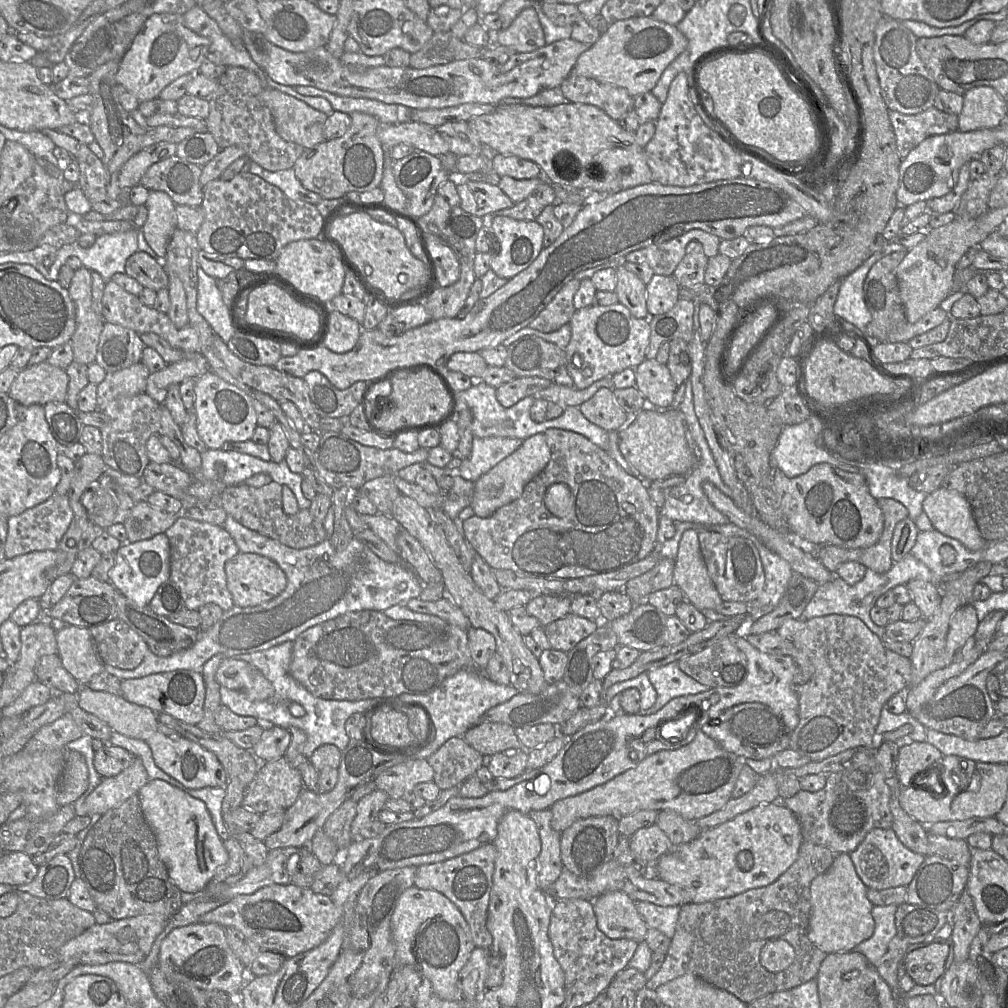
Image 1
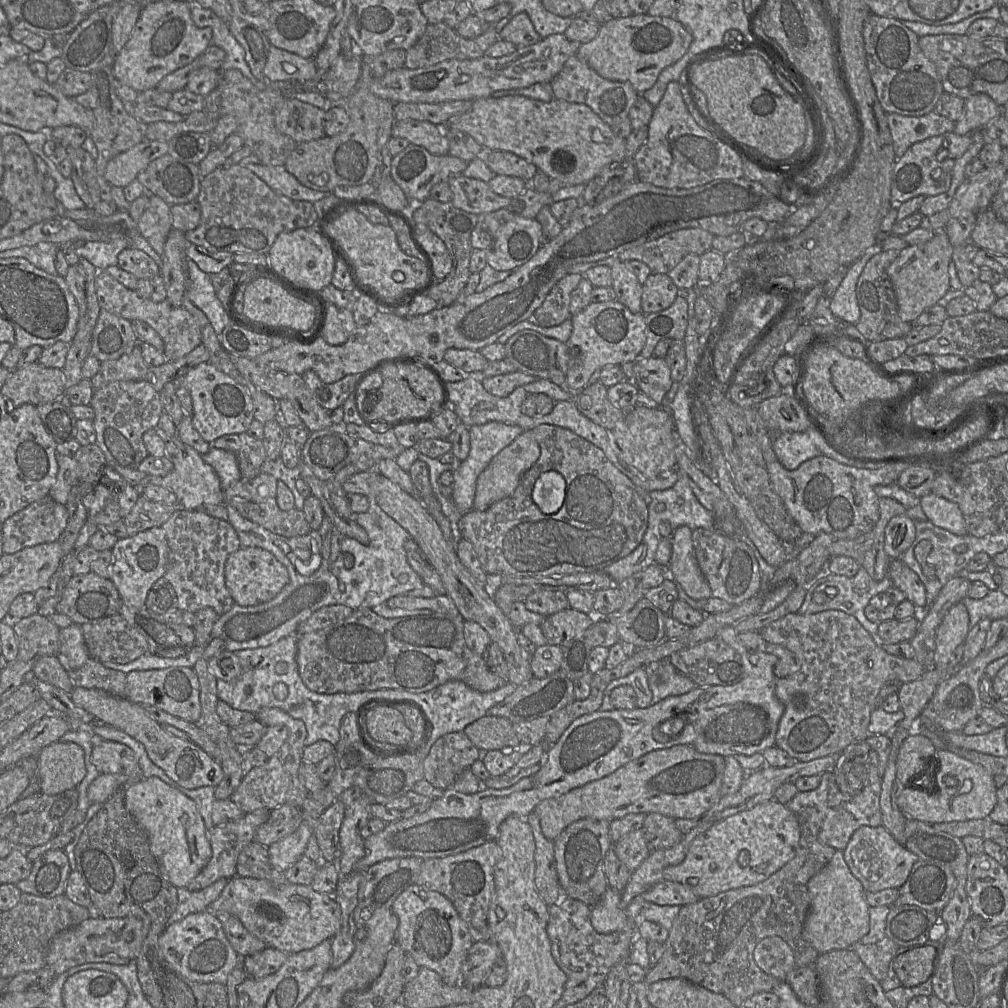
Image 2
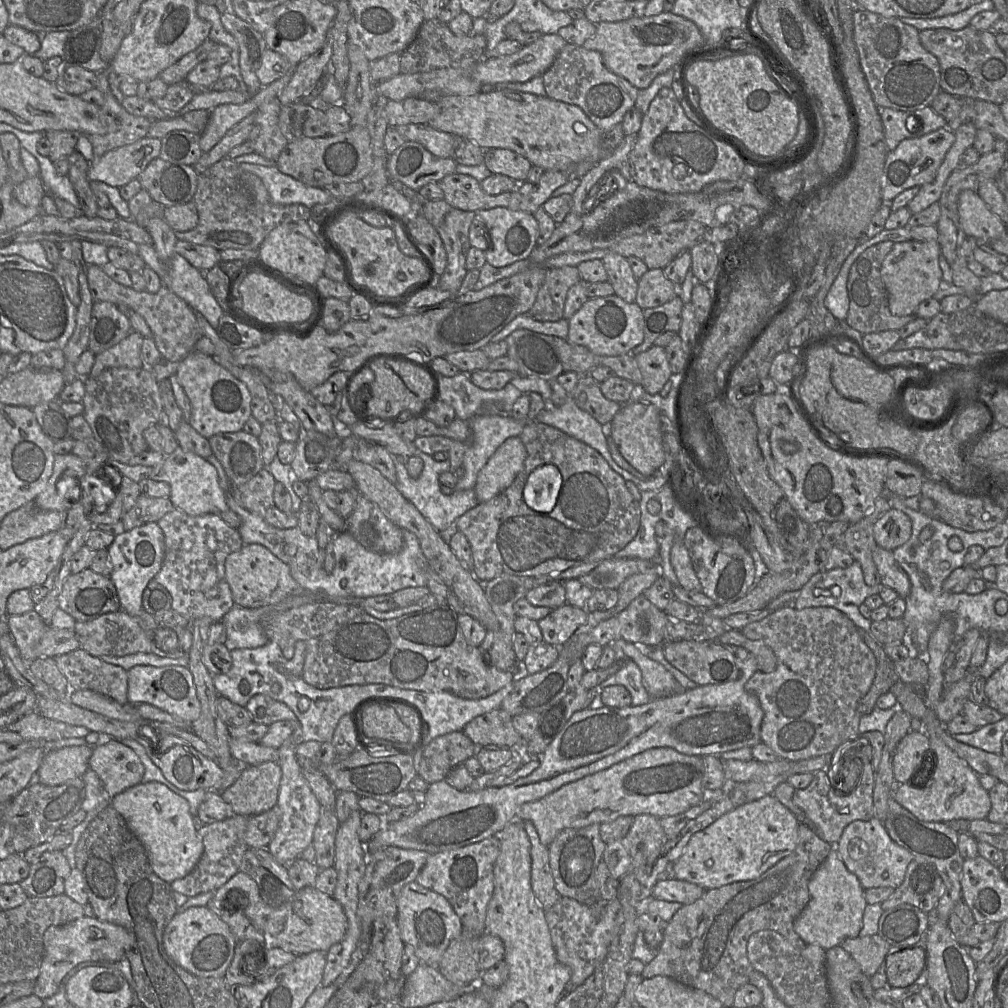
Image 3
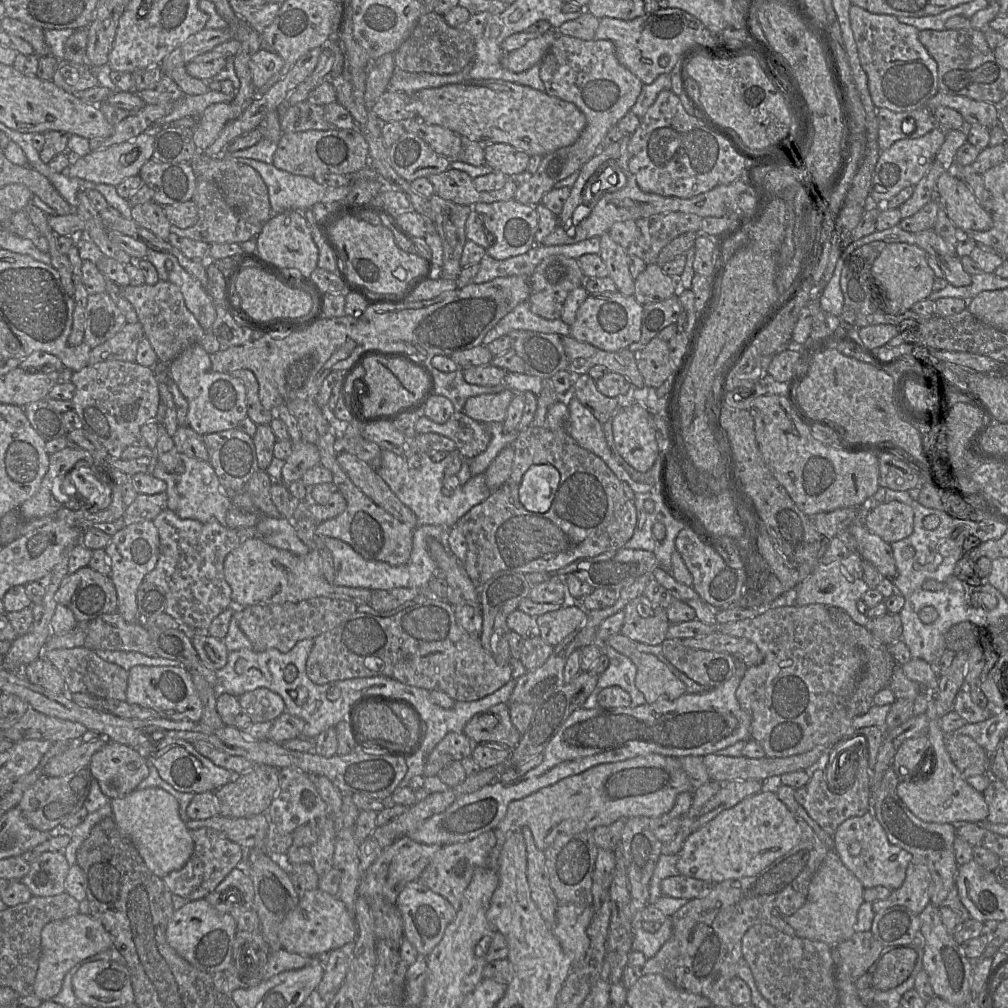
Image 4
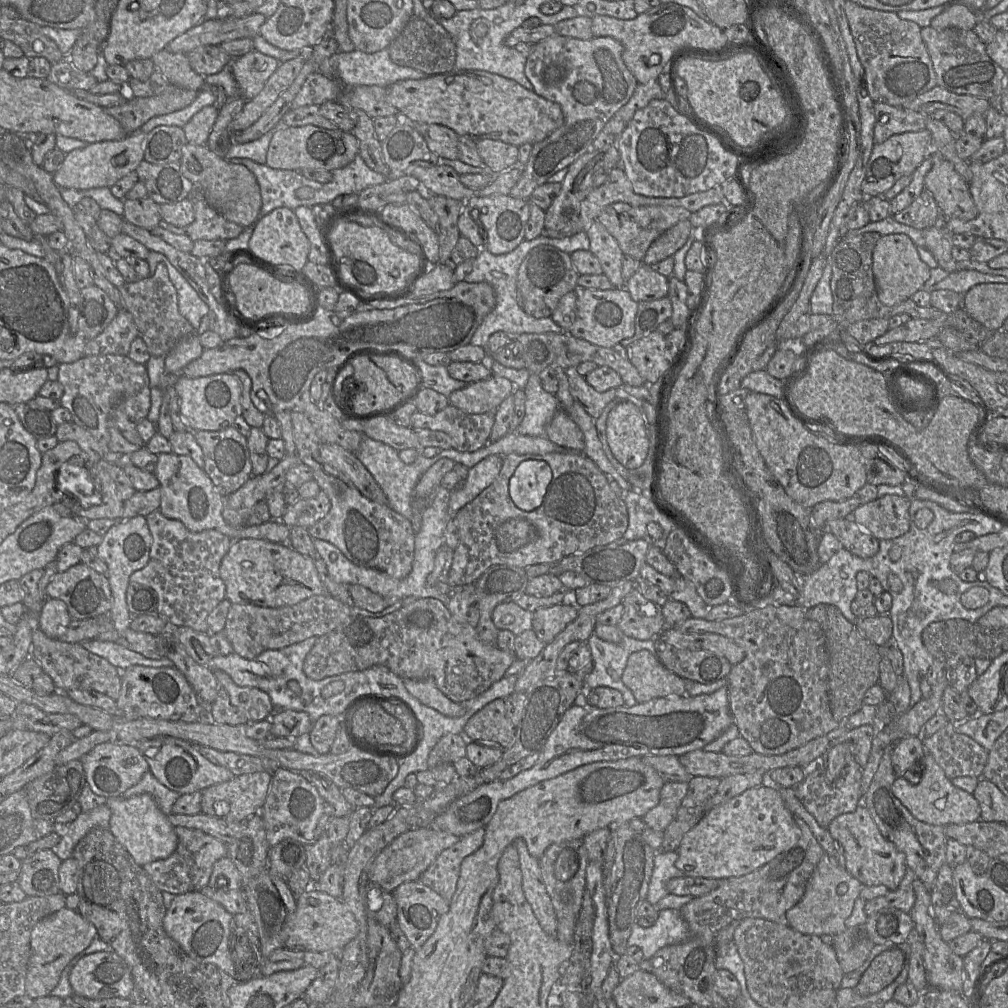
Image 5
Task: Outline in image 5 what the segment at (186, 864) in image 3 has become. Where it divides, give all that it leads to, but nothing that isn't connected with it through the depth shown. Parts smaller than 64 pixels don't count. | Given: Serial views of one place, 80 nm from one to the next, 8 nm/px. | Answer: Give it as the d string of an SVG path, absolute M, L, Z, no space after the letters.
M150 794L130 798L109 797L106 805L111 811L109 830L139 866L166 859L176 850L178 838L175 827Z

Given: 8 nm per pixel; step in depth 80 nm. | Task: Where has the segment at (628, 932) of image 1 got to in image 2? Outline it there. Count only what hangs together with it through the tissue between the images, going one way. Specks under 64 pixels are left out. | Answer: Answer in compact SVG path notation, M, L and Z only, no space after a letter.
M608 887L592 906L591 922L594 929L601 934L614 933L627 926L627 914L621 908L621 892Z

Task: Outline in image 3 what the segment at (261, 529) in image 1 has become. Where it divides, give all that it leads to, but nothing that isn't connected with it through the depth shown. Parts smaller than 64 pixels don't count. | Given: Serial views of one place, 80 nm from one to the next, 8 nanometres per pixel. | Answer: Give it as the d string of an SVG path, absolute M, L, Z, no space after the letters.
M262 468L248 482L232 487L231 495L236 502L251 513L262 517L268 524L279 529L298 527L296 514L285 514L279 510L273 499L276 480Z

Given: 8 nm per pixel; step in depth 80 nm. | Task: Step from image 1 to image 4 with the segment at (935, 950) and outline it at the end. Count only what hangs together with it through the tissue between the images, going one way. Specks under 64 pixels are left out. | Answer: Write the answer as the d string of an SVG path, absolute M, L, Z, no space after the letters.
M911 947L893 949L878 958L871 987L887 991L904 983L914 969L918 954Z

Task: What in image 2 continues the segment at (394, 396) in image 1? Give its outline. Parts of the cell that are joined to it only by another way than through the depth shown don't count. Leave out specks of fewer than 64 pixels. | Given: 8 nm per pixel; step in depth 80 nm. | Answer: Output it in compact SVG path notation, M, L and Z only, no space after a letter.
M390 364L385 366L379 374L382 385L379 389L369 390L366 394L370 400L371 412L364 408L364 415L374 422L395 423L408 418L424 418L433 415L446 403L446 394L437 377L428 369L416 365Z

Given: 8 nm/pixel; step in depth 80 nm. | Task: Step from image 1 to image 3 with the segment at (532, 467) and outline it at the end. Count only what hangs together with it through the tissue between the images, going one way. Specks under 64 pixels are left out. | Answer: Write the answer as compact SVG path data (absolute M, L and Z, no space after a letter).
M519 436L507 439L478 474L474 490L479 503L492 499L511 485L526 457L527 451Z

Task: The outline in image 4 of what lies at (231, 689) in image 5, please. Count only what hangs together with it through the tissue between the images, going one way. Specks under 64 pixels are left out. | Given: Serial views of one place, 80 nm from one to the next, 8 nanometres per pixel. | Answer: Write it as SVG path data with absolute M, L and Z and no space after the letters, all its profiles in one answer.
M266 688L245 692L237 700L252 723L273 722L286 710L282 697Z

